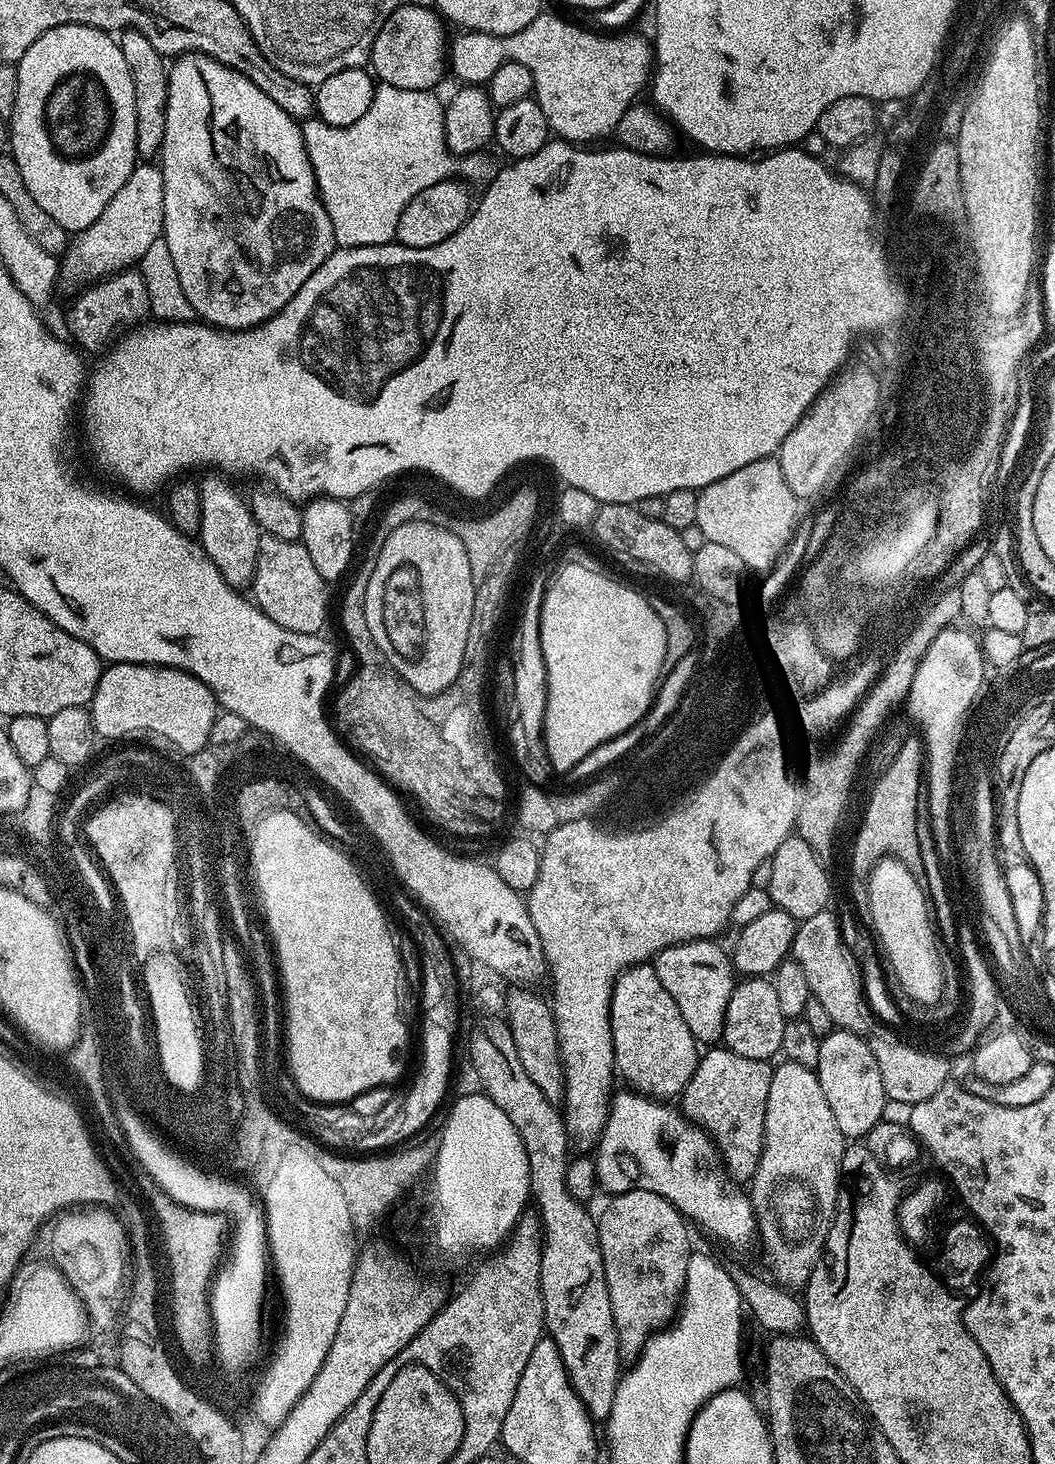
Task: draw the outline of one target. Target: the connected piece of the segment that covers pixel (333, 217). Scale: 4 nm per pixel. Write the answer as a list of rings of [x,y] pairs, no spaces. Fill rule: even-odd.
[[[380,84],[377,87],[374,98],[370,102],[370,110],[366,110],[366,114],[362,114],[362,118],[358,118],[358,122],[354,122],[350,126],[342,126],[335,128],[319,118],[309,118],[300,124],[300,133],[304,139],[306,146],[306,154],[310,158],[310,166],[314,170],[314,178],[316,179],[316,190],[320,193],[320,200],[326,206],[326,214],[330,214],[330,226],[334,226],[334,238],[337,245],[341,248],[361,248],[362,246],[374,246],[375,244],[390,244],[396,239],[396,230],[398,228],[398,218],[402,214],[402,210],[406,206],[406,202],[410,202],[410,198],[414,198],[414,194],[418,194],[422,190],[426,190],[426,186],[434,186],[440,180],[450,180],[459,175],[465,181],[480,180],[487,170],[488,164],[483,160],[483,155],[473,154],[471,156],[462,156],[457,159],[446,146],[446,138],[444,137],[444,104],[442,100],[436,97],[435,91],[429,90],[402,90],[398,86],[390,86],[389,84]]]

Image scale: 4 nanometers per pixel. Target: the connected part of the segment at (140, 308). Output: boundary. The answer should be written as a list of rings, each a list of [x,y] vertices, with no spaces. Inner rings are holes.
[[[138,270],[116,272],[89,283],[85,288],[88,289],[77,294],[76,301],[68,312],[68,328],[73,336],[71,339],[85,353],[96,351],[99,353],[107,349],[121,334],[127,333],[149,319],[152,306],[150,294]]]

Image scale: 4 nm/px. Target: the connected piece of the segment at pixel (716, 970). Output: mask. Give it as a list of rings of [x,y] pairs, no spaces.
[[[710,939],[675,944],[658,953],[654,961],[658,982],[674,998],[686,1026],[690,1026],[690,1034],[704,1046],[716,1046],[723,1041],[726,1006],[730,1006],[730,994],[738,983],[729,953],[716,943]]]

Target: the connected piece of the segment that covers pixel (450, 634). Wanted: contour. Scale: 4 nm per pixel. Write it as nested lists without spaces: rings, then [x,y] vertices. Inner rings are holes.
[[[410,521],[394,530],[379,545],[380,553],[372,564],[372,573],[366,586],[364,609],[366,626],[397,674],[412,680],[421,691],[433,692],[437,688],[451,686],[460,677],[466,654],[466,638],[470,630],[470,618],[474,612],[476,585],[471,578],[470,558],[466,546],[450,530],[430,522]],[[418,588],[422,592],[424,612],[418,606]]]

